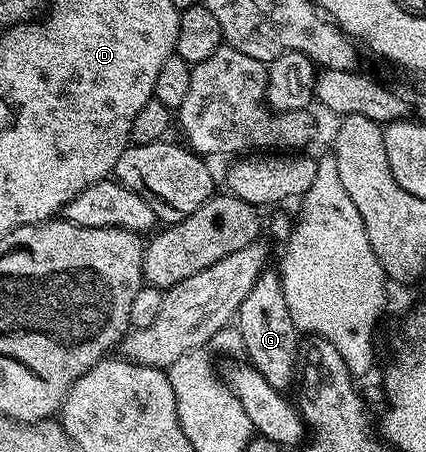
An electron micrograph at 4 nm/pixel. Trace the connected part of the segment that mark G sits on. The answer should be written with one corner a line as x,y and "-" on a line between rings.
263,271
252,283
252,291
244,295
236,314
236,328
242,336
242,349
245,360
254,366
271,387
286,391
290,384
295,384
300,369
300,331
292,323
288,303
284,303
284,287
277,272

